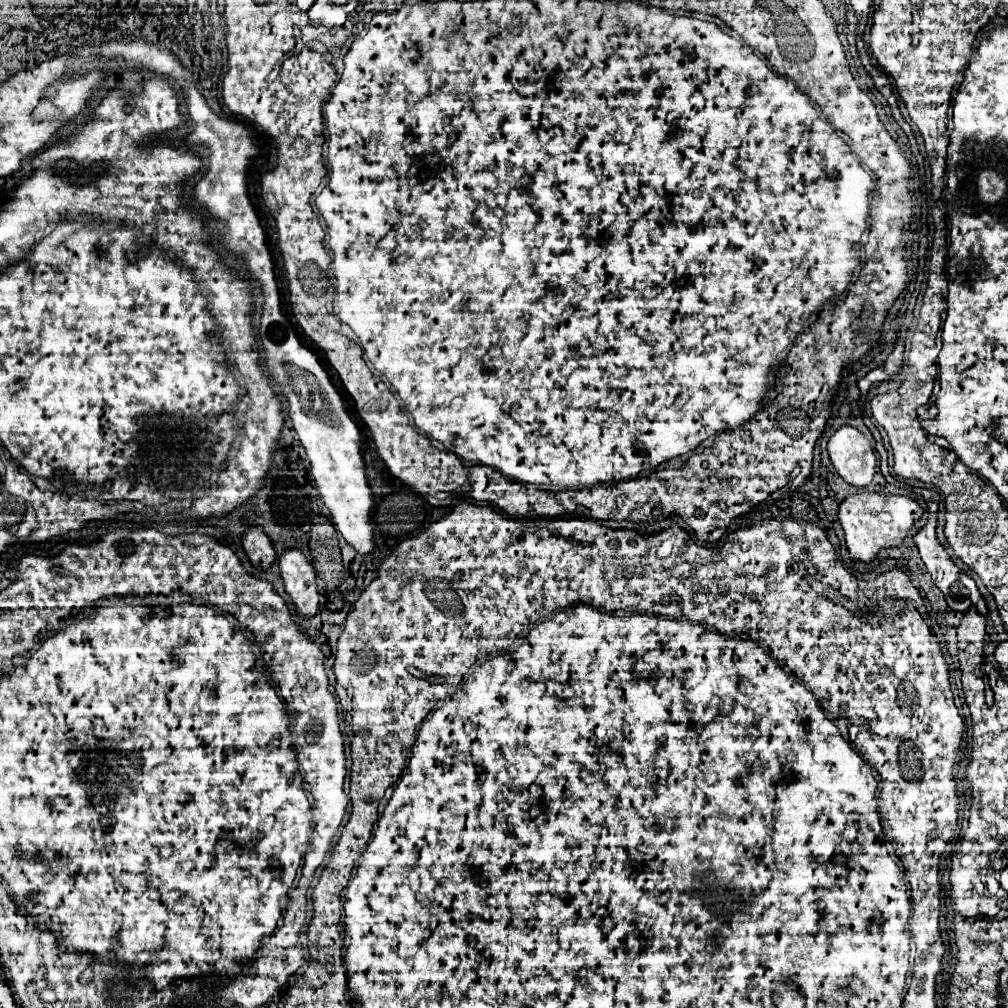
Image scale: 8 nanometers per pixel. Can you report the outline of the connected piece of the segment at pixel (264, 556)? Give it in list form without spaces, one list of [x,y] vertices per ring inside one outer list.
[[[249,526],[243,534],[243,548],[253,566],[267,570],[275,560],[275,550],[269,536],[259,526]]]

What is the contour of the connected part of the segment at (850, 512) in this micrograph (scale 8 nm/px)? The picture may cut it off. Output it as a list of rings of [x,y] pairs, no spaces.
[[[865,492],[861,496],[847,496],[841,500],[837,516],[843,526],[851,558],[869,562],[881,548],[897,546],[907,536],[907,530],[913,526],[913,522],[923,516],[923,508],[909,496],[883,496],[877,492]]]

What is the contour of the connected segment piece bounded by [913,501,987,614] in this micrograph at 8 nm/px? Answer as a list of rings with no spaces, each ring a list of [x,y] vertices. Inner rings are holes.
[[[933,501],[927,502],[927,522],[925,522],[925,526],[913,536],[913,540],[915,540],[917,548],[919,548],[919,556],[921,556],[921,560],[925,562],[929,574],[933,576],[937,588],[943,592],[945,600],[949,602],[949,608],[959,610],[959,612],[967,612],[971,606],[975,606],[981,614],[987,614],[985,600],[983,600],[983,596],[979,594],[979,590],[977,590],[977,586],[975,586],[975,580],[973,580],[971,576],[967,576],[965,572],[961,572],[961,570],[953,564],[953,560],[949,558],[949,554],[945,552],[945,548],[937,542],[937,511],[938,503]]]

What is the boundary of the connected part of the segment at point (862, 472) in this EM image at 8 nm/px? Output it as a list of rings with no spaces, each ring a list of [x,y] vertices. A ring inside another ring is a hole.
[[[841,426],[829,438],[829,458],[837,474],[851,486],[867,486],[875,474],[875,452],[853,426]]]

